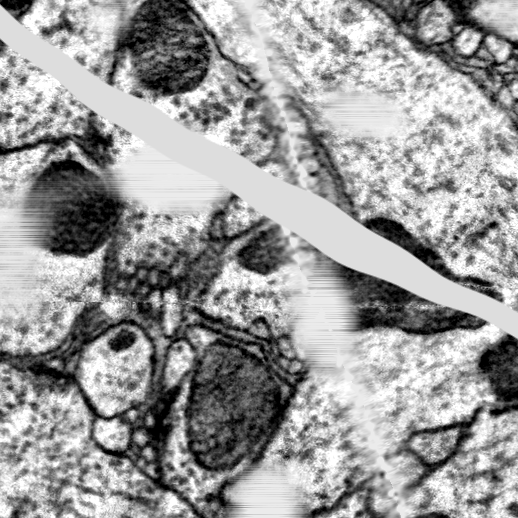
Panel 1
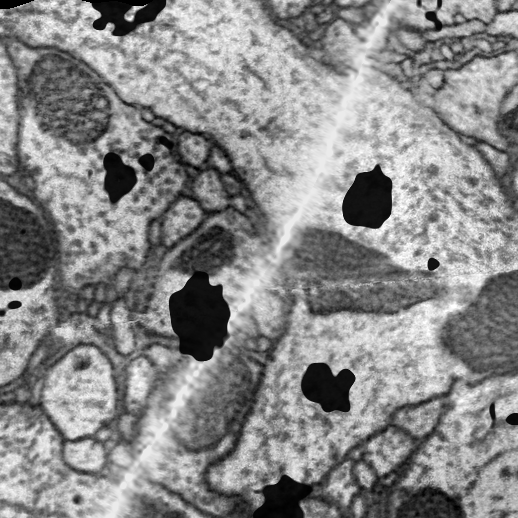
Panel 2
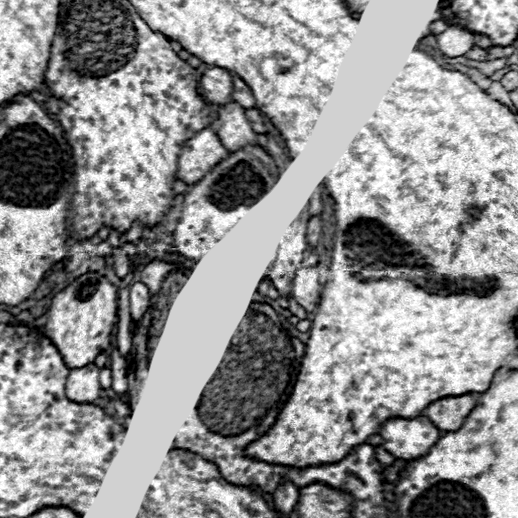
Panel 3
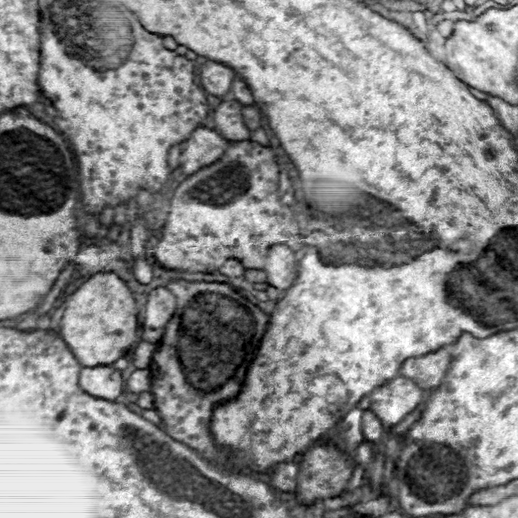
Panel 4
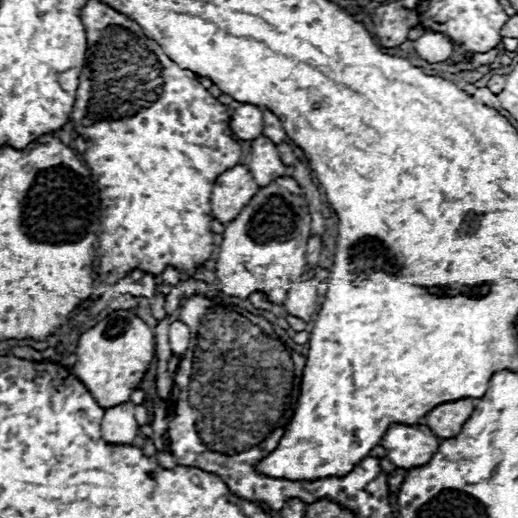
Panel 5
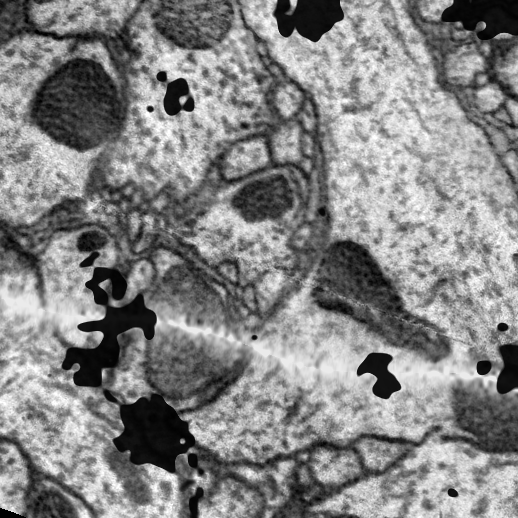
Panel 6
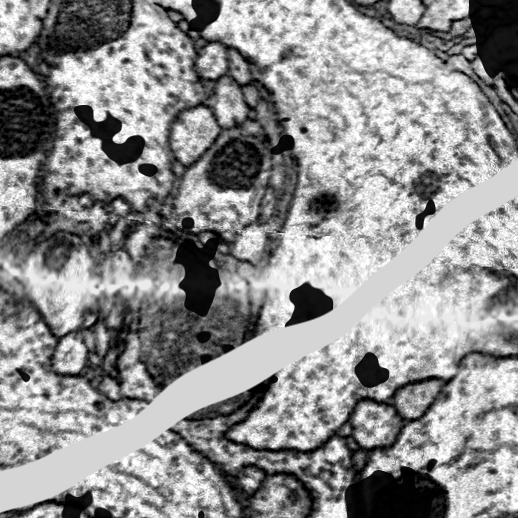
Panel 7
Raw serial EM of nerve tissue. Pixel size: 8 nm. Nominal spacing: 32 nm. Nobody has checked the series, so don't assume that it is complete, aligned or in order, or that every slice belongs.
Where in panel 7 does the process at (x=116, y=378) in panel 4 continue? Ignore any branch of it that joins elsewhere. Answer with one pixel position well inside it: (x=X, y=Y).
(x=71, y=357)

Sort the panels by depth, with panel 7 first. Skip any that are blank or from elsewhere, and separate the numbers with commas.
7, 5, 3, 6, 1, 2, 4

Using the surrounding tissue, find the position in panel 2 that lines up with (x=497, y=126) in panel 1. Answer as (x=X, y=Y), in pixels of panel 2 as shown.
(x=423, y=119)

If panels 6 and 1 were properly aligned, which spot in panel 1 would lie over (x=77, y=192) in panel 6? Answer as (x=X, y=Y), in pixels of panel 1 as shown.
(x=92, y=298)

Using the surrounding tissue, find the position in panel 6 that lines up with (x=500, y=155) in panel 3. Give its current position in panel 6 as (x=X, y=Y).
(x=498, y=230)

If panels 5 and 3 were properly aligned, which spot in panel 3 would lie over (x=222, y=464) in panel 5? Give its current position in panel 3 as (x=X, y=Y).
(x=218, y=448)

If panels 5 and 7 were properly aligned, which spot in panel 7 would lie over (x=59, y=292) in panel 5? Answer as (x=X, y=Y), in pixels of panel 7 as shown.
(x=5, y=205)

